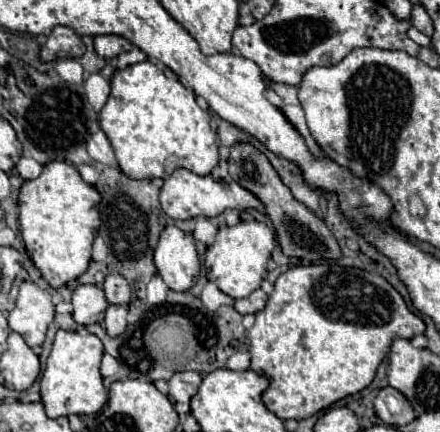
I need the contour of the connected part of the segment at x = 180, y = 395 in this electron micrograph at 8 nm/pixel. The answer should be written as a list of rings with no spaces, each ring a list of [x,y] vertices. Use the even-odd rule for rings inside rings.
[[[178,372],[168,380],[168,396],[174,402],[190,402],[190,398],[196,394],[200,386],[200,374],[198,372]]]

